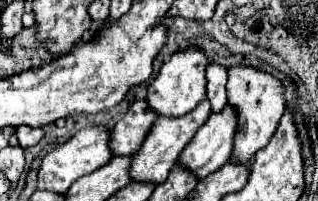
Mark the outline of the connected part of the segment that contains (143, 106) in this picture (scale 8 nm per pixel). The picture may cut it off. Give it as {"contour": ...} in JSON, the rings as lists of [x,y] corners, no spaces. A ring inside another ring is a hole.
{"contour":[[[144,99],[134,101],[128,113],[110,131],[110,151],[112,155],[134,155],[142,147],[156,113],[148,107]]]}

